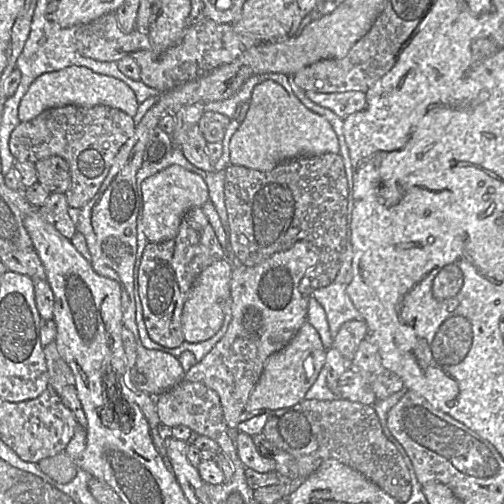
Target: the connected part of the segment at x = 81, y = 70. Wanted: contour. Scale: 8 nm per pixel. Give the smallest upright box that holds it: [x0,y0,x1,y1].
[18,66,140,122]

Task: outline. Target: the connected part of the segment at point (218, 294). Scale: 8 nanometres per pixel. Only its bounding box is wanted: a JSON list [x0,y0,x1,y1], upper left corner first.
[182,260,233,343]

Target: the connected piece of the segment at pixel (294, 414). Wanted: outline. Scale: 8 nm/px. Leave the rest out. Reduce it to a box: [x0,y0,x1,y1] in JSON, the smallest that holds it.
[260,399,412,503]

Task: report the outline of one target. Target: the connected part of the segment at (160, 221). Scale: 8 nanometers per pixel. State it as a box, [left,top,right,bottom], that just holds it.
[139,165,210,243]

